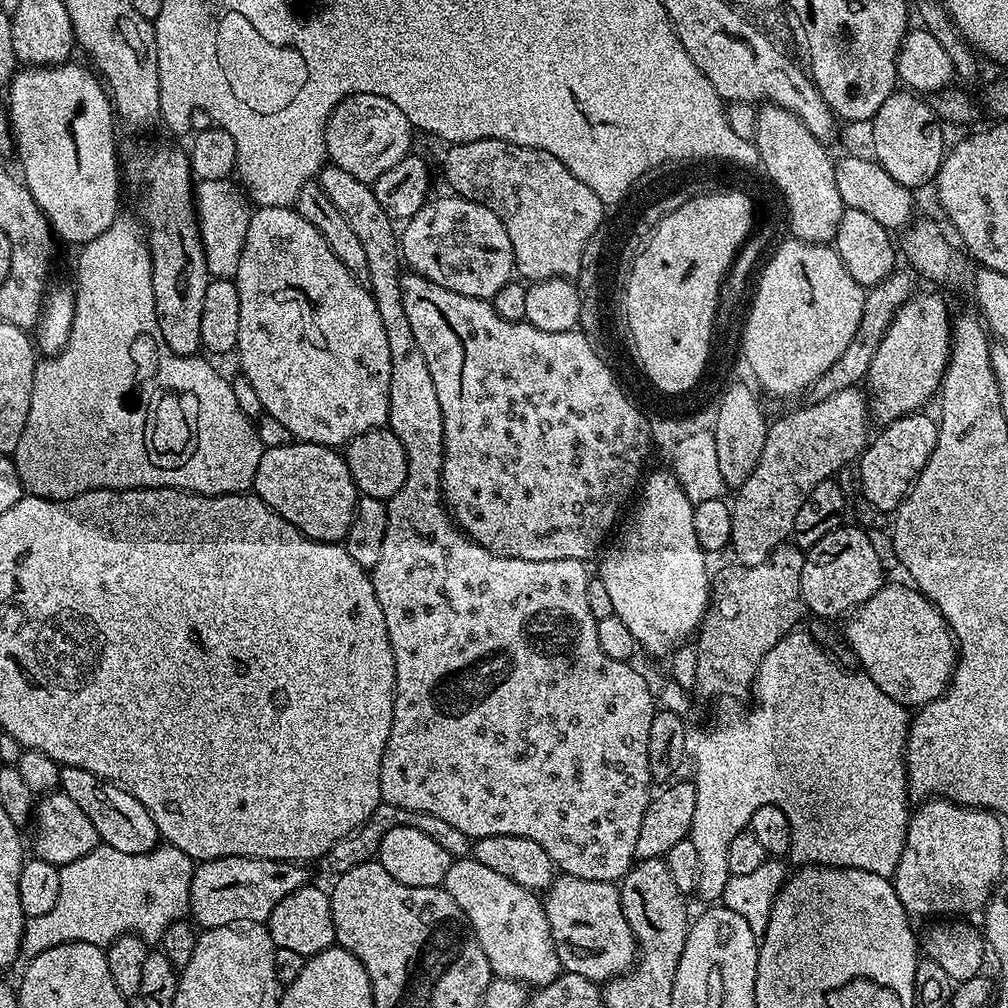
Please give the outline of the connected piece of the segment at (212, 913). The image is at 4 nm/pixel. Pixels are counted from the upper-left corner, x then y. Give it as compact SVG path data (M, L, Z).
M227 856L197 863L192 869L192 881L188 887L188 912L204 930L230 927L244 920L263 924L286 894L309 883L304 868L307 867L296 862L256 860L253 856Z

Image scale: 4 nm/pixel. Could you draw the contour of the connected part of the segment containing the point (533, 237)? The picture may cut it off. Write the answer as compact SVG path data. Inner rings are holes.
M475 140L465 144L453 144L444 156L444 176L455 195L475 204L484 204L506 226L510 234L510 246L516 259L515 271L525 276L528 282L554 280L557 278L576 278L582 266L582 252L592 235L601 231L605 204L586 186L578 182L554 154L545 148L531 148L508 144L504 140Z

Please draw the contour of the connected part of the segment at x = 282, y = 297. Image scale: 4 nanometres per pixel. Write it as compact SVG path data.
M257 207L248 217L246 242L242 246L242 254L238 258L238 270L234 277L238 290L238 342L235 355L240 356L239 371L248 379L250 386L258 393L258 402L262 402L265 413L273 416L290 430L290 434L305 444L326 444L344 446L358 434L368 432L372 428L383 428L388 422L388 395L390 394L390 342L386 342L386 330L382 327L382 318L378 314L378 306L374 302L371 291L358 281L357 273L346 270L338 258L334 258L334 250L326 242L326 238L306 218L297 214L295 207L262 208Z

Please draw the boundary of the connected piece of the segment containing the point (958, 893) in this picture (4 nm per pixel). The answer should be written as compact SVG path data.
M932 798L911 813L904 849L896 867L894 883L904 909L913 917L960 918L963 912L979 913L987 905L1004 868L1005 821L995 811L965 808L948 798Z

